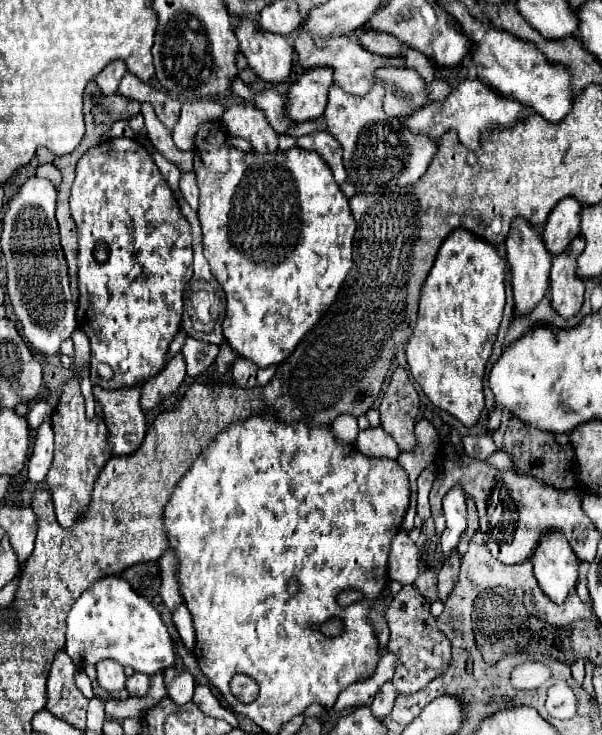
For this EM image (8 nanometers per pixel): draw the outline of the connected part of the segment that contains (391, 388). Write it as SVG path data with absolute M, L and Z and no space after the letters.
M398 366L388 382L380 404L382 428L398 442L400 450L414 450L414 424L418 416L418 392L412 386L408 374Z

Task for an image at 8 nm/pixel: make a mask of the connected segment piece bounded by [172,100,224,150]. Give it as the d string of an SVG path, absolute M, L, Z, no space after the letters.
M194 100L184 102L180 110L178 124L174 126L174 144L180 150L190 150L194 146L194 136L198 128L208 120L220 120L224 112L224 106L220 102L212 100Z

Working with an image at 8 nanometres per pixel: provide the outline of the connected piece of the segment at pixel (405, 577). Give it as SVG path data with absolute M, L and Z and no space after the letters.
M400 530L392 540L388 576L400 584L414 584L418 578L418 550L410 536Z

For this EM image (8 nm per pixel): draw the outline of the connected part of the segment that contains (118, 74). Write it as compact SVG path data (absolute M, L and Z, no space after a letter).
M112 60L112 62L94 78L104 96L116 94L116 88L118 88L122 76L126 74L126 70L128 70L128 68L126 68L126 62L124 62L124 60Z

